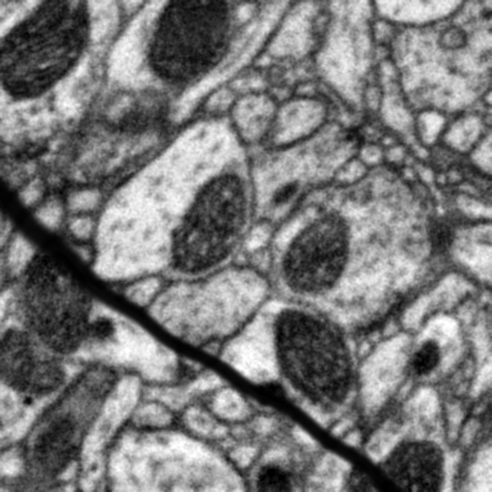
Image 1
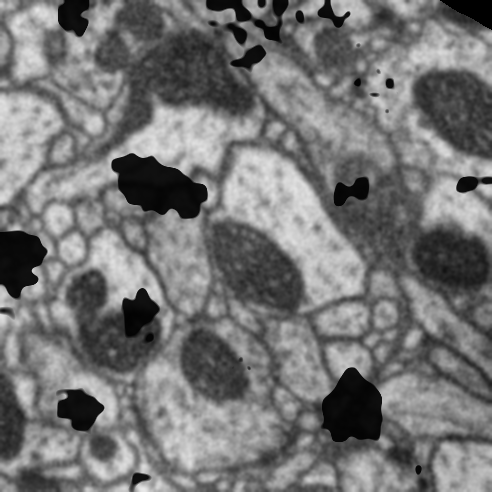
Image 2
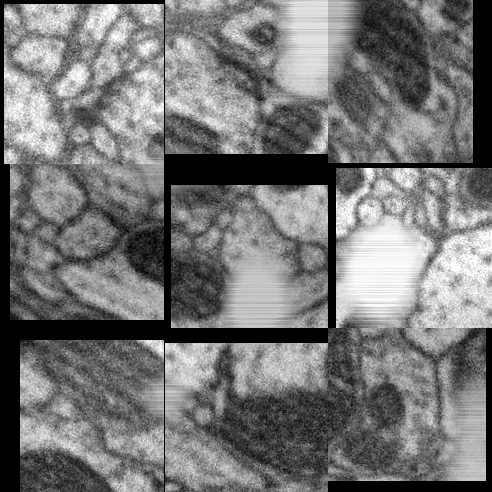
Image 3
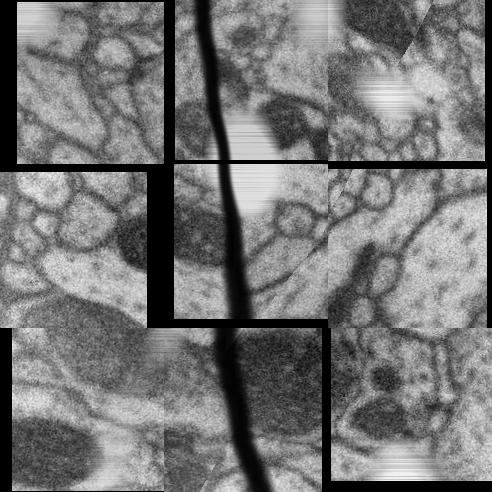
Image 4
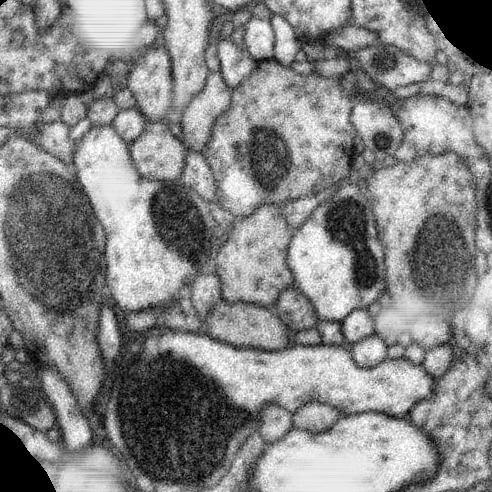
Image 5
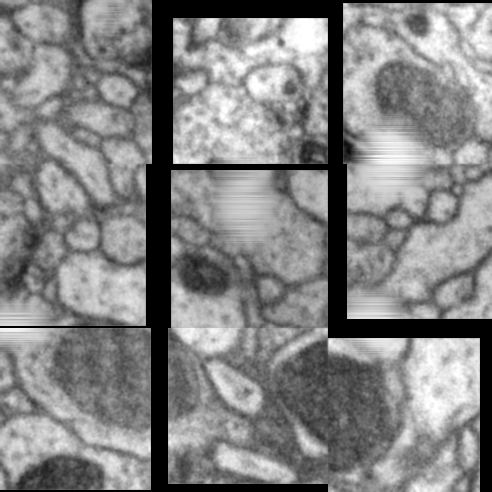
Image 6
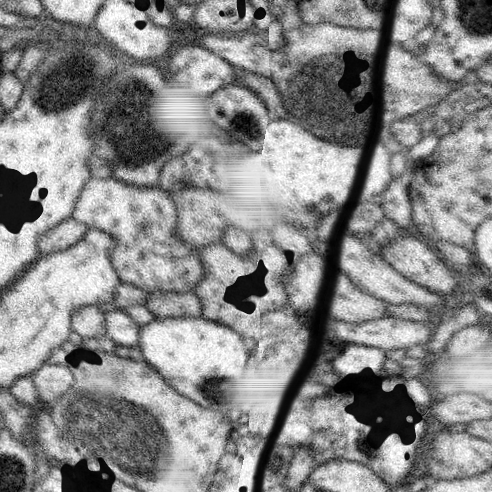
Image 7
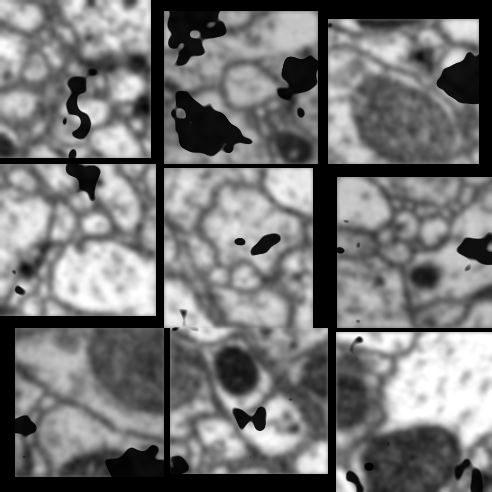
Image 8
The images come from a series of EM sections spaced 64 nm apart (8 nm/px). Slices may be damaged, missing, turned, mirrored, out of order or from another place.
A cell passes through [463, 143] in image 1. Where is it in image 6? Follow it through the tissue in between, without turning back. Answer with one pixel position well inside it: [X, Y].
[52, 72]

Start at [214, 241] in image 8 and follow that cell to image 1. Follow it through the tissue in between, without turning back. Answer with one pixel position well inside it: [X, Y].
[189, 313]

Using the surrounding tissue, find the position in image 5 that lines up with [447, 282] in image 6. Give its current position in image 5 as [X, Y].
[316, 404]

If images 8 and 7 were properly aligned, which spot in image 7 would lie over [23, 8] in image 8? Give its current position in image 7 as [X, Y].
[473, 414]

